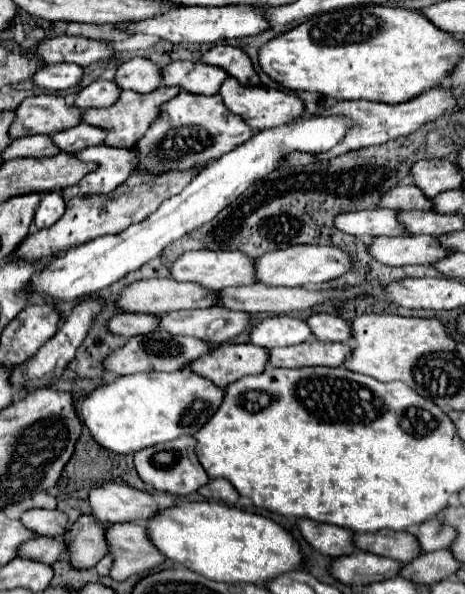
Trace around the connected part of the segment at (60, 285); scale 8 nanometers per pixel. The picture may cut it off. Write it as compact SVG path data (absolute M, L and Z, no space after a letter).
M304 115L290 125L260 131L246 143L238 145L236 149L224 153L214 163L206 165L198 175L192 177L192 181L182 189L182 193L164 199L162 205L144 221L130 225L122 233L104 235L84 245L72 247L60 257L56 257L40 275L32 279L30 295L72 301L86 295L94 295L104 287L110 287L124 275L140 269L150 259L158 257L164 251L164 247L168 247L172 241L212 221L224 207L228 207L236 197L240 197L256 179L270 175L290 151L324 153L332 149L340 141L340 137L344 137L346 129L348 129L348 121L344 121L344 117Z

